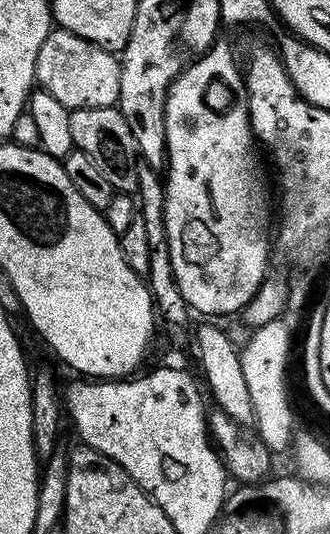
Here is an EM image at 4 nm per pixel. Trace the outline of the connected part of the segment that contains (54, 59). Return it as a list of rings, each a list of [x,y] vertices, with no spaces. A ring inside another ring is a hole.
[[[53,29],[42,41],[42,49],[38,49],[36,83],[39,90],[50,93],[70,109],[114,107],[120,97],[120,59],[82,37],[74,37],[74,33]]]

